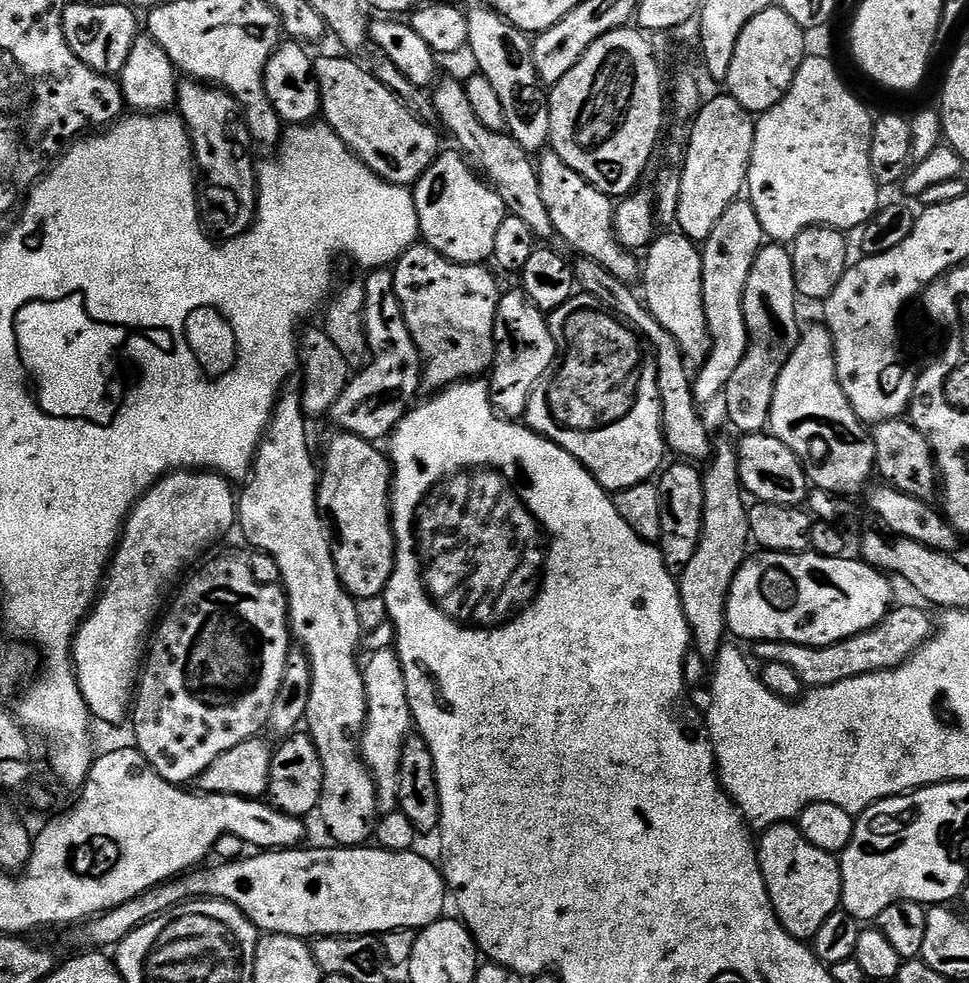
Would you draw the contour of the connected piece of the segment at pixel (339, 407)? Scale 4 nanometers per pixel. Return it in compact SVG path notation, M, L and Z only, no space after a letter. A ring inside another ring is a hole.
M378 268L367 273L364 280L364 325L368 335L368 351L370 359L349 379L346 390L338 398L330 413L339 431L360 436L363 440L380 442L380 439L391 437L406 415L404 396L412 396L422 388L422 349L410 334L410 326L406 326L406 318L402 314L402 302L398 302L398 294L394 286L392 272L388 268Z

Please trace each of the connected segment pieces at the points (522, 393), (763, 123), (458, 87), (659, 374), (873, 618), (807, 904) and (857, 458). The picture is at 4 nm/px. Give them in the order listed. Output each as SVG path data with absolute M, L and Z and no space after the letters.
M505 291L501 295L500 305L496 307L496 357L486 380L488 392L492 395L492 405L496 408L497 413L508 418L520 418L529 411L528 399L532 396L532 387L539 382L540 375L555 360L557 363L558 348L556 352L556 344L558 345L558 340L552 331L549 317L528 297L525 291Z
M809 56L804 59L784 99L756 120L746 196L752 201L758 222L762 222L762 230L769 241L791 242L807 228L821 226L841 230L859 229L881 207L881 189L870 162L874 116L860 105L859 98L840 81L831 62L831 59L822 57Z
M441 79L435 85L434 91L431 93L433 106L438 114L439 123L444 124L445 128L454 136L459 145L457 147L467 156L470 157L478 166L488 174L487 179L493 184L493 187L500 193L505 207L511 215L522 218L522 222L526 222L526 226L530 226L530 230L534 230L537 241L550 242L546 240L557 239L554 230L554 222L550 222L550 214L546 214L546 206L542 203L542 190L540 189L540 180L536 177L537 165L534 163L533 157L526 150L522 150L522 146L518 146L518 142L509 136L506 132L496 132L483 126L478 120L478 116L474 113L474 106L470 103L470 98L466 98L466 90L461 81Z
M587 258L577 259L574 264L575 269L575 283L578 285L581 293L598 298L611 312L616 313L617 316L630 322L631 327L635 328L640 333L645 341L648 340L656 347L656 356L654 355L654 363L656 365L656 381L658 382L658 390L660 391L660 409L664 412L662 414L662 422L664 423L664 442L669 449L672 448L677 452L679 459L684 462L704 462L713 455L714 440L713 437L708 437L708 428L704 425L704 420L700 417L701 409L696 403L696 397L692 394L693 381L690 379L690 372L688 376L688 368L684 365L684 356L682 353L682 346L676 340L675 336L671 336L648 311L643 299L639 295L636 296L631 292L629 285L625 281L614 278L614 274L610 274L610 270L606 270L606 266L602 266L598 262L589 260Z
M760 550L755 554L749 555L740 565L728 591L728 632L736 635L737 641L775 640L786 644L825 648L846 638L854 638L858 634L869 632L871 628L877 628L894 607L891 584L893 581L863 559L848 560L847 555L820 556L811 550L806 552Z
M795 823L776 824L758 840L760 869L780 925L795 938L811 941L822 930L822 922L841 907L842 874L833 853L814 846Z
M823 323L816 324L813 328L805 327L803 329L796 349L786 361L780 377L777 378L768 423L771 435L786 442L786 446L790 446L790 450L794 450L794 454L802 462L809 485L815 486L819 491L837 494L856 492L871 476L874 476L876 447L872 441L872 434L866 427L865 421L860 420L858 414L850 406L850 402L838 382L836 346L832 339L832 333Z

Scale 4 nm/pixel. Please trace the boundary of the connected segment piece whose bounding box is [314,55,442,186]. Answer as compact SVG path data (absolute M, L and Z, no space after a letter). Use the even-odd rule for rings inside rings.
M317 55L314 60L314 71L320 87L320 111L323 123L336 131L338 138L342 138L344 145L352 149L371 172L392 184L415 185L442 151L440 136L434 130L436 128L431 123L420 120L369 69L367 72L362 65L355 64L344 56Z

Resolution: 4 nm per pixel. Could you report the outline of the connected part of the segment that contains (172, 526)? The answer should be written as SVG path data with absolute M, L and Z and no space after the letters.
M177 470L169 472L160 477L160 481L154 485L144 497L136 501L133 509L128 514L120 543L113 555L111 564L106 569L106 579L102 584L102 591L97 595L91 609L90 614L84 617L84 623L76 632L76 639L72 642L72 659L71 663L76 669L76 680L80 683L80 693L84 695L84 701L88 703L88 711L92 713L97 721L100 720L104 724L120 724L129 719L130 709L134 704L134 693L138 688L138 681L142 675L142 665L146 659L146 649L150 644L150 637L154 632L154 625L157 623L158 617L161 615L162 607L160 603L164 600L164 591L171 586L176 580L176 575L183 570L187 564L192 564L211 544L216 544L231 528L235 529L238 524L238 496L234 491L233 485L228 477L221 476L218 472L211 470Z

